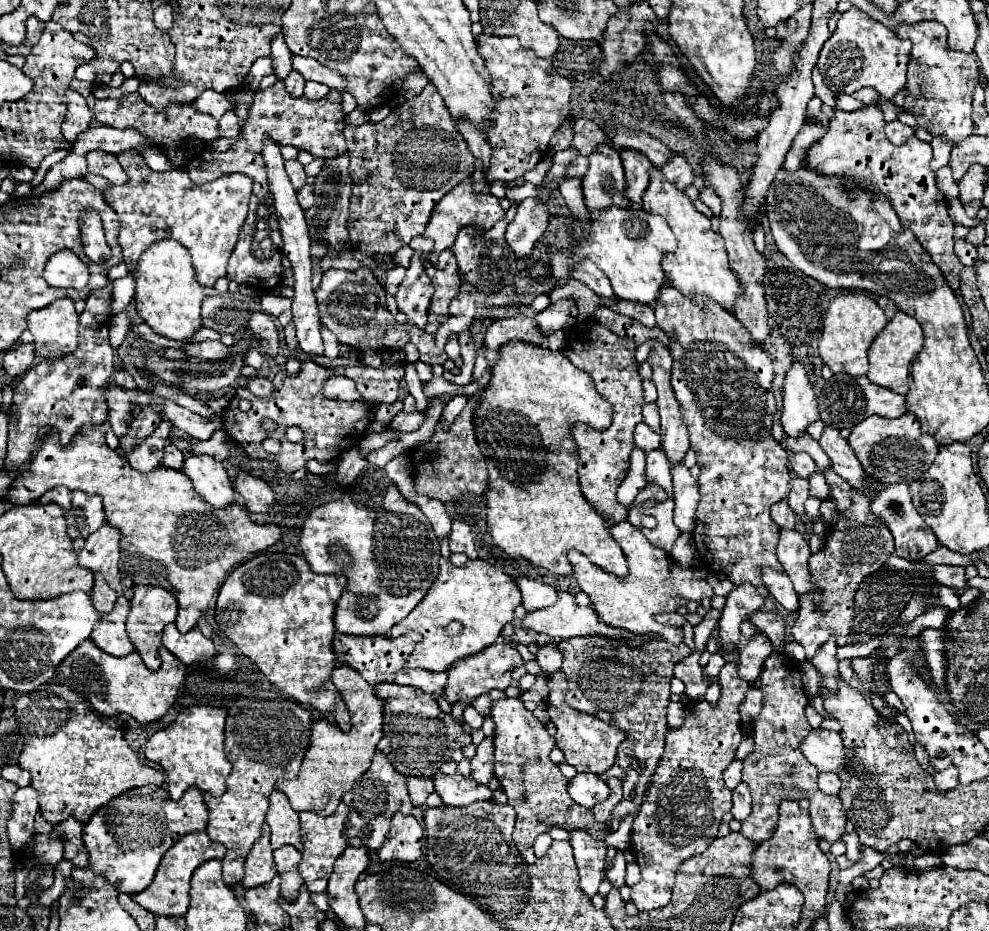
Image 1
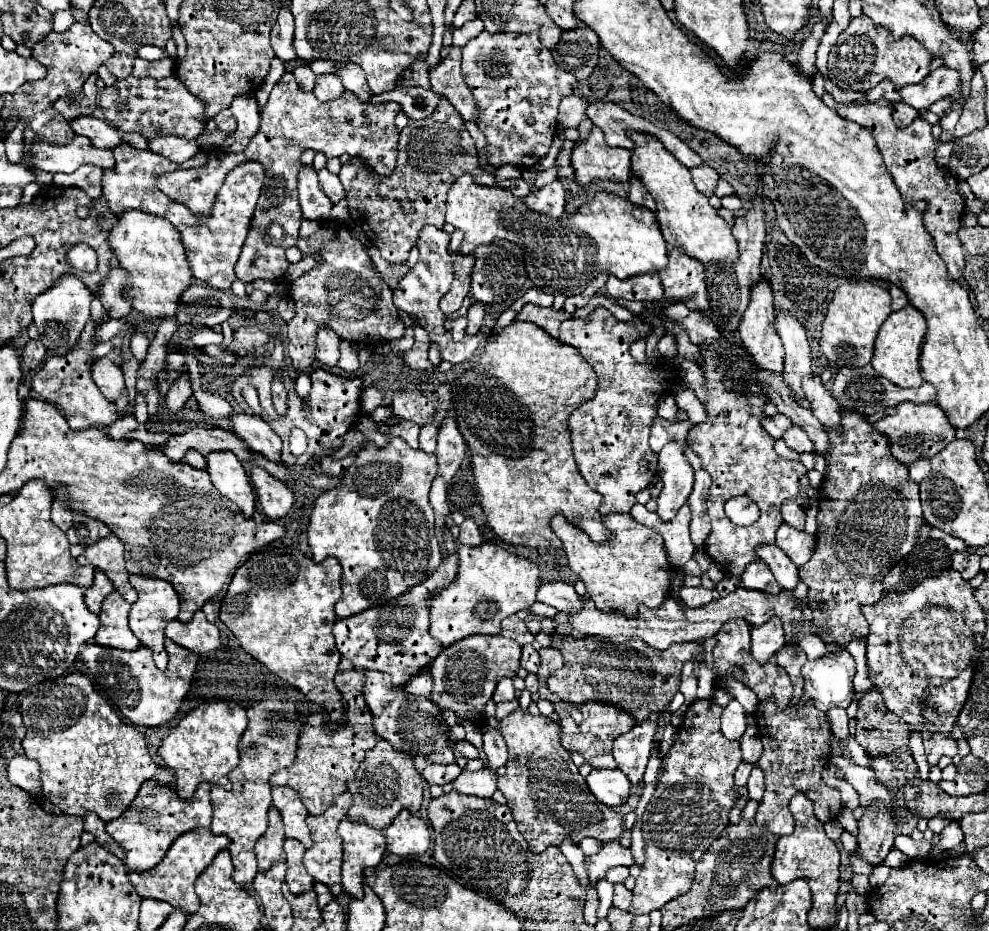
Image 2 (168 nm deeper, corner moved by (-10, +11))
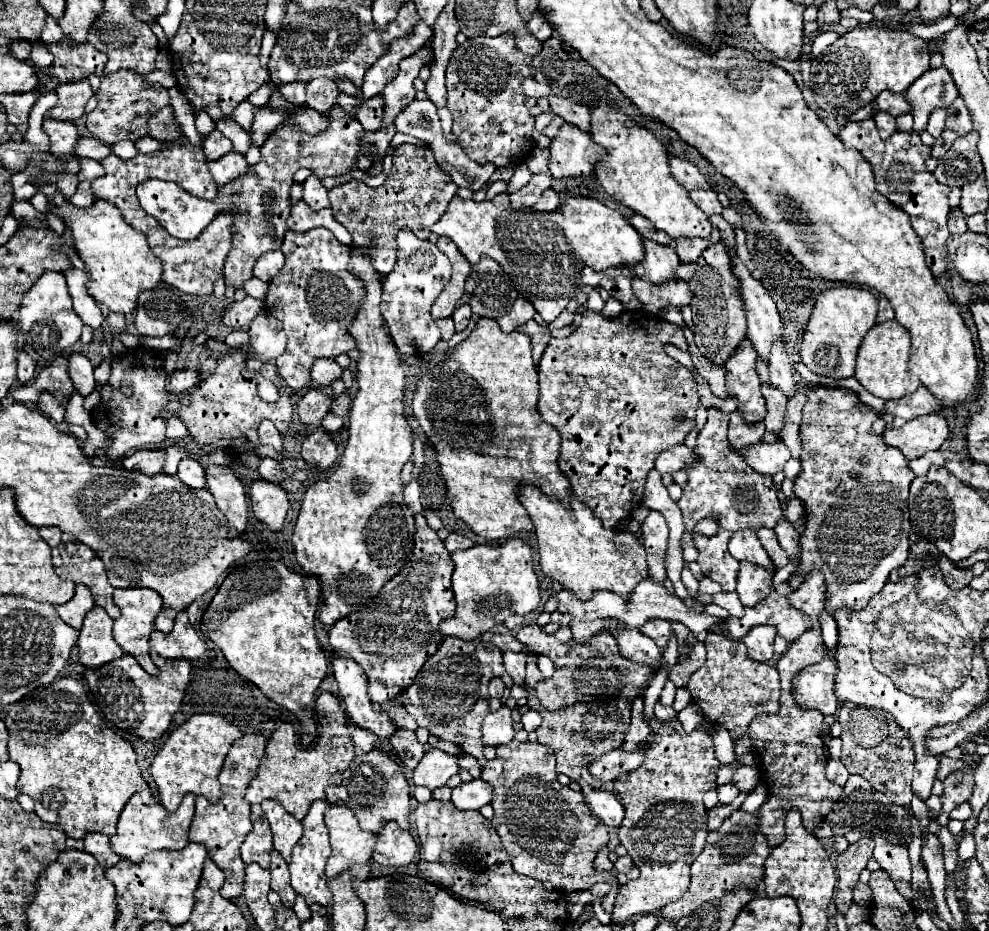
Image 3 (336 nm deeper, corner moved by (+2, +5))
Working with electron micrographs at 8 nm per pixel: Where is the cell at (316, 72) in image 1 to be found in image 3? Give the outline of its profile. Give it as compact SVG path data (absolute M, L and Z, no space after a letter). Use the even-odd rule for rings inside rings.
M372 97L368 101L364 101L364 105L360 105L360 109L356 109L356 119L362 123L362 127L366 131L376 131L382 125L382 107L384 101L382 97Z

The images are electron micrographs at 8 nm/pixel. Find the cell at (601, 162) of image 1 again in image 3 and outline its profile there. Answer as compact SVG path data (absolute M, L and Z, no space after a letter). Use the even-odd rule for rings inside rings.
M566 123L558 137L552 139L550 153L550 173L554 179L592 175L596 161L604 157L604 149L600 149L590 135L570 123Z

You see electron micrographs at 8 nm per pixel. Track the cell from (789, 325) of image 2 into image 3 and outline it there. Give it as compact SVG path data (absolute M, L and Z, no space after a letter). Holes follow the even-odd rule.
M732 251L732 269L740 279L740 291L748 309L748 339L756 347L758 355L768 363L770 349L776 341L784 337L784 319L778 313L778 307L770 293L760 281L756 281L746 265Z

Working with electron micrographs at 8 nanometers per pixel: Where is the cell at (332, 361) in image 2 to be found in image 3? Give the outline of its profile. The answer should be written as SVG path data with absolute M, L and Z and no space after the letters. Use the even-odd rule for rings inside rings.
M320 359L312 365L312 381L318 385L332 385L338 377L342 377L342 367L334 359Z

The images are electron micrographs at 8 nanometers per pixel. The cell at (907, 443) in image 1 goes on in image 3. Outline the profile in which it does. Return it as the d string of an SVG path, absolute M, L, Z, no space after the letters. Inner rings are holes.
M940 413L914 417L904 427L886 429L882 435L884 443L900 449L908 461L924 455L926 451L940 449L946 437L948 437L948 423Z

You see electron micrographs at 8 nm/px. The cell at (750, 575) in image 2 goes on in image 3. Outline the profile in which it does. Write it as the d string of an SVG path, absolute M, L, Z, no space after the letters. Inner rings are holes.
M742 561L740 573L738 573L738 587L736 587L742 605L752 607L752 605L764 601L770 593L770 581L772 581L770 571L762 569L754 563Z

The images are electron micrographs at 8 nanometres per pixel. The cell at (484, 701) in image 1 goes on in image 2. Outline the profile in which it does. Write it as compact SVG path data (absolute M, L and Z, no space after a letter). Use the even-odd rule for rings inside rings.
M500 679L500 683L498 683L492 699L494 699L496 703L500 703L500 701L512 701L514 697L516 697L516 695L514 695L512 679Z

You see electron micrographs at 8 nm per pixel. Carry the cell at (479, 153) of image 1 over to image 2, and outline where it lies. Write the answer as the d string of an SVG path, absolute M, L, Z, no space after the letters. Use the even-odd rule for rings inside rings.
M452 47L448 51L446 59L442 59L440 65L430 71L430 81L432 91L444 95L464 121L474 121L476 103L472 99L472 91L468 91L468 85L464 83L460 73L460 49Z

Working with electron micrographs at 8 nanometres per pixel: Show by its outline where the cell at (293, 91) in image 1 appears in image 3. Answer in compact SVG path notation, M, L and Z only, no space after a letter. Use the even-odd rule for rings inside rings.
M284 83L284 85L278 87L278 91L284 95L286 101L290 101L294 105L304 105L306 103L304 83Z

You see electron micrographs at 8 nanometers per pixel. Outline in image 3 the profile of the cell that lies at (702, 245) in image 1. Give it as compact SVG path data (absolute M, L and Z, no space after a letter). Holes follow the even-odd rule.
M600 101L592 107L592 137L608 151L608 159L598 161L594 173L612 199L644 215L672 241L678 241L680 237L710 237L712 223L708 215L698 209L688 199L688 191L674 181L668 169L666 147L650 131L638 127L628 115L608 107L606 101Z

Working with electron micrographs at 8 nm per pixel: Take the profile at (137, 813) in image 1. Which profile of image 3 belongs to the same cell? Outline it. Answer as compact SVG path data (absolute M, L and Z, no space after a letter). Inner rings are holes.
M188 793L180 807L176 811L164 809L160 803L156 805L144 805L140 795L132 797L128 805L124 807L120 819L118 819L118 831L110 837L112 851L118 853L122 859L128 859L132 863L140 863L150 851L154 849L182 849L188 845L188 829L190 821L194 817L194 799L196 795Z

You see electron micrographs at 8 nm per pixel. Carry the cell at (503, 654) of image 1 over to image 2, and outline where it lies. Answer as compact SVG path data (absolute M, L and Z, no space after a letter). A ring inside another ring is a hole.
M470 635L440 651L432 663L434 689L430 701L440 711L454 711L460 719L470 723L484 723L484 705L502 677L516 677L520 667L520 645L502 635Z

